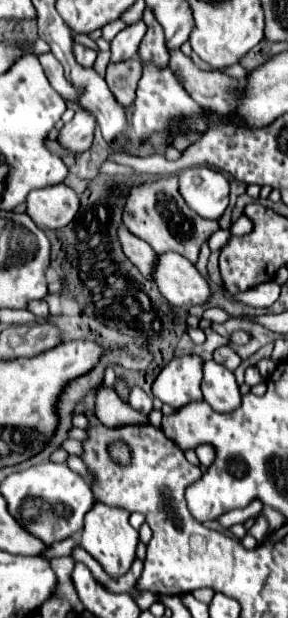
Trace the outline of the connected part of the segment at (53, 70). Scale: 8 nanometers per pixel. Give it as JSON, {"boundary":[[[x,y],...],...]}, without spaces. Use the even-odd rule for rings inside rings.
{"boundary":[[[47,53],[47,55],[39,55],[39,63],[41,63],[41,67],[43,67],[43,71],[45,71],[47,79],[49,79],[49,83],[53,85],[53,89],[55,89],[63,99],[77,101],[79,91],[77,91],[73,85],[69,85],[69,83],[65,81],[61,63],[59,63],[51,53]]]}

